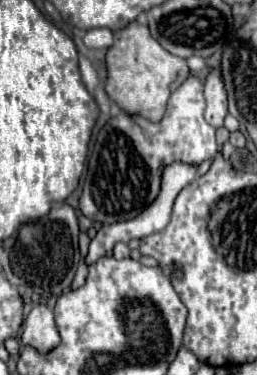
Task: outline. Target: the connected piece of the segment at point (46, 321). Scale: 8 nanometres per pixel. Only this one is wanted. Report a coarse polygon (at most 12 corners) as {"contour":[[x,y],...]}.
{"contour":[[49,307],[25,319],[21,341],[49,353],[61,343]]}

